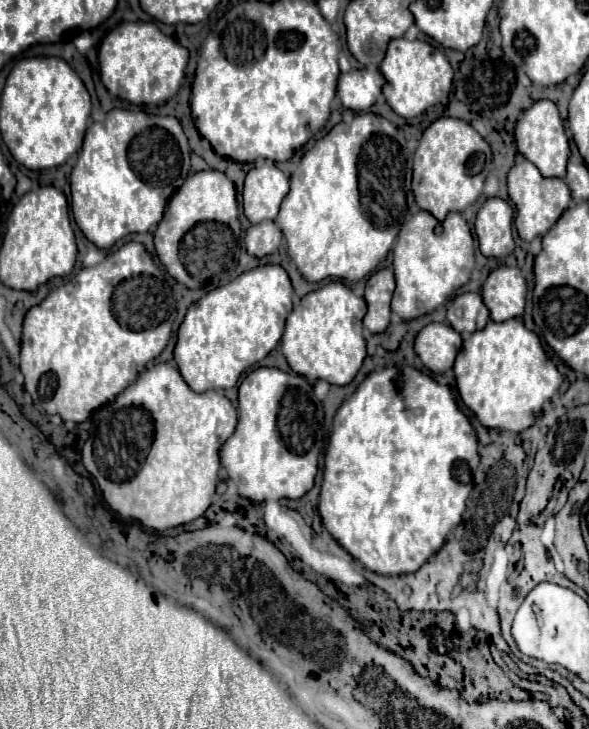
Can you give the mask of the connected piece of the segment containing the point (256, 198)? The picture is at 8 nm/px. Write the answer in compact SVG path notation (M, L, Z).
M257 161L245 177L243 213L251 223L275 219L283 197L289 193L287 175L273 161Z

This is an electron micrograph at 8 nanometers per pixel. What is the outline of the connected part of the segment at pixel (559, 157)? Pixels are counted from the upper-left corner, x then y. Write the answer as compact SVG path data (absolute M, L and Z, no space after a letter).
M541 99L523 113L515 127L515 141L519 153L531 163L535 163L543 177L565 177L565 165L569 159L569 139L565 135L563 119L559 117L557 105L553 101Z

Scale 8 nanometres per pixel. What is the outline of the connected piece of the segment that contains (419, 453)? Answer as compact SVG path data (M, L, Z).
M385 367L367 375L367 379L355 389L355 393L343 401L335 419L333 419L333 433L325 451L325 475L319 495L319 515L323 527L339 541L339 545L351 553L353 559L361 561L369 571L379 575L401 575L401 573L415 573L433 553L435 547L445 543L447 533L461 521L467 497L473 489L473 469L479 465L479 441L471 421L463 415L457 407L449 387L439 385L435 379L417 371L413 367Z

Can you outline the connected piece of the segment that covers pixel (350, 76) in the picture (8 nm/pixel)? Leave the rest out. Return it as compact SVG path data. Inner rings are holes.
M353 69L349 73L341 73L337 95L347 109L365 111L377 101L383 85L385 77L381 75L381 71Z

